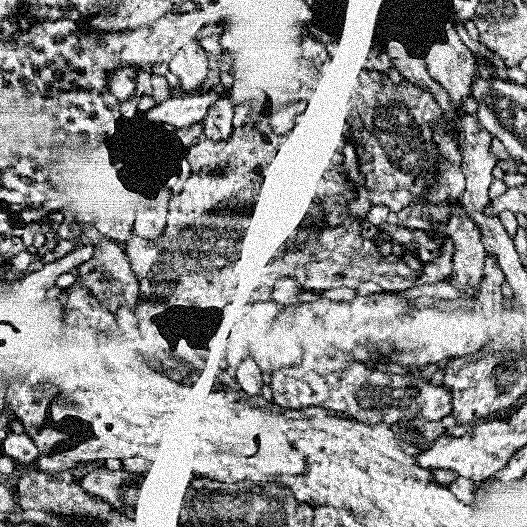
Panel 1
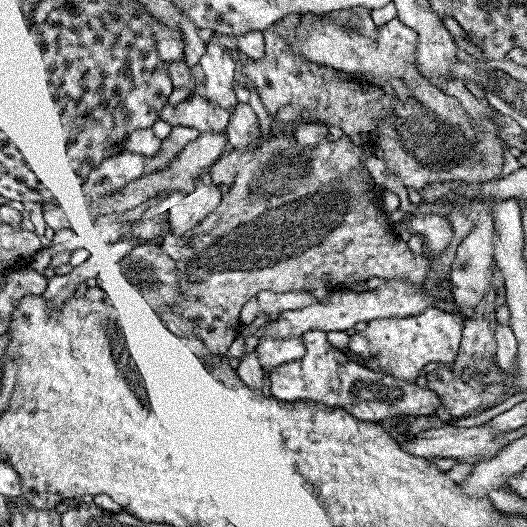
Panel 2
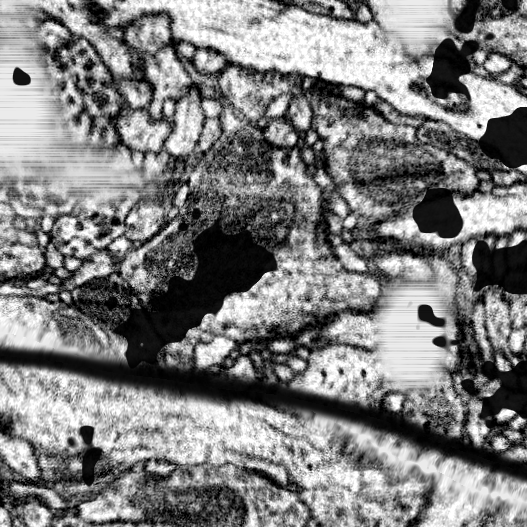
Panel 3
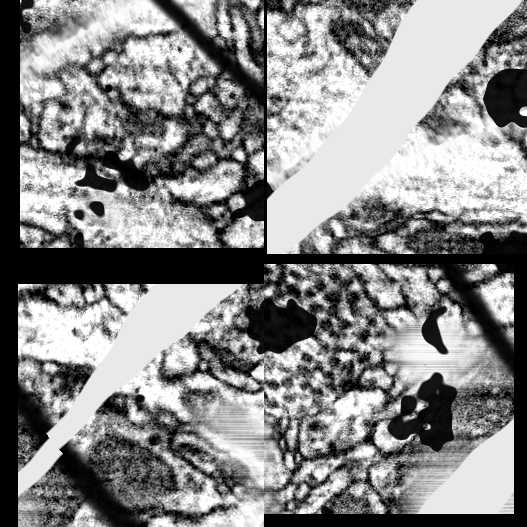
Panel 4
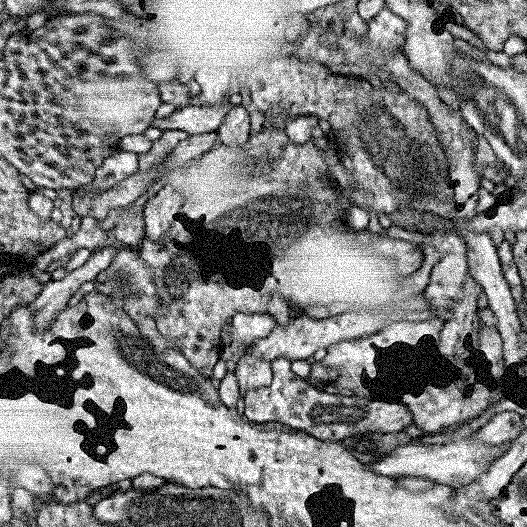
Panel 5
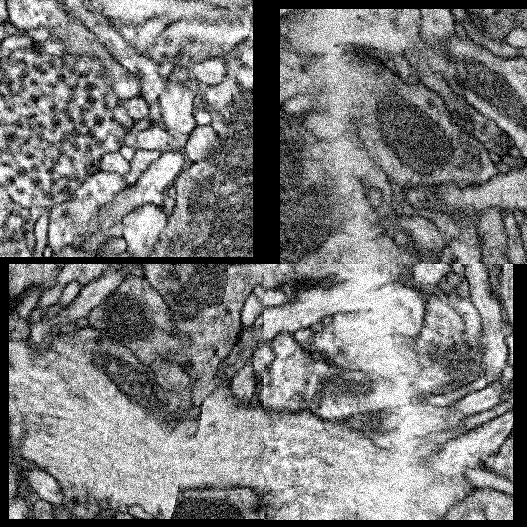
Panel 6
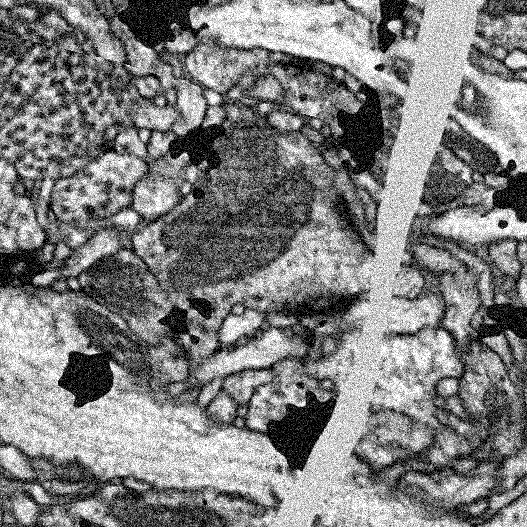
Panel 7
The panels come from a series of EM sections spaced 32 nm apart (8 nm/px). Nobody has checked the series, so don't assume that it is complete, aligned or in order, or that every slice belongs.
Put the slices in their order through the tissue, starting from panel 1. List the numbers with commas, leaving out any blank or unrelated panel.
1, 5, 2, 6, 4, 7, 3

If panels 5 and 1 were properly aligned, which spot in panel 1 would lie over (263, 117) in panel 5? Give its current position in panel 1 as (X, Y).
(247, 106)

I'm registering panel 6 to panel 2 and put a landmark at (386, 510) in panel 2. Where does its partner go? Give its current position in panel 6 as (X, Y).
(358, 506)

